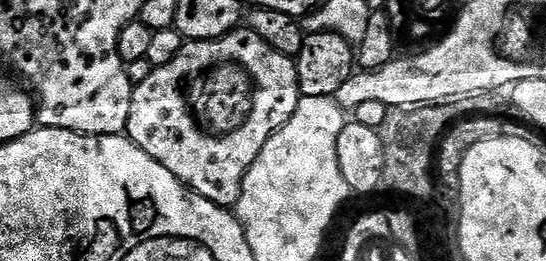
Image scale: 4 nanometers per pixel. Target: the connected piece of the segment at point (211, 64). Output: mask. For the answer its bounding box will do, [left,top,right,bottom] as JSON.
[127,26,300,209]

